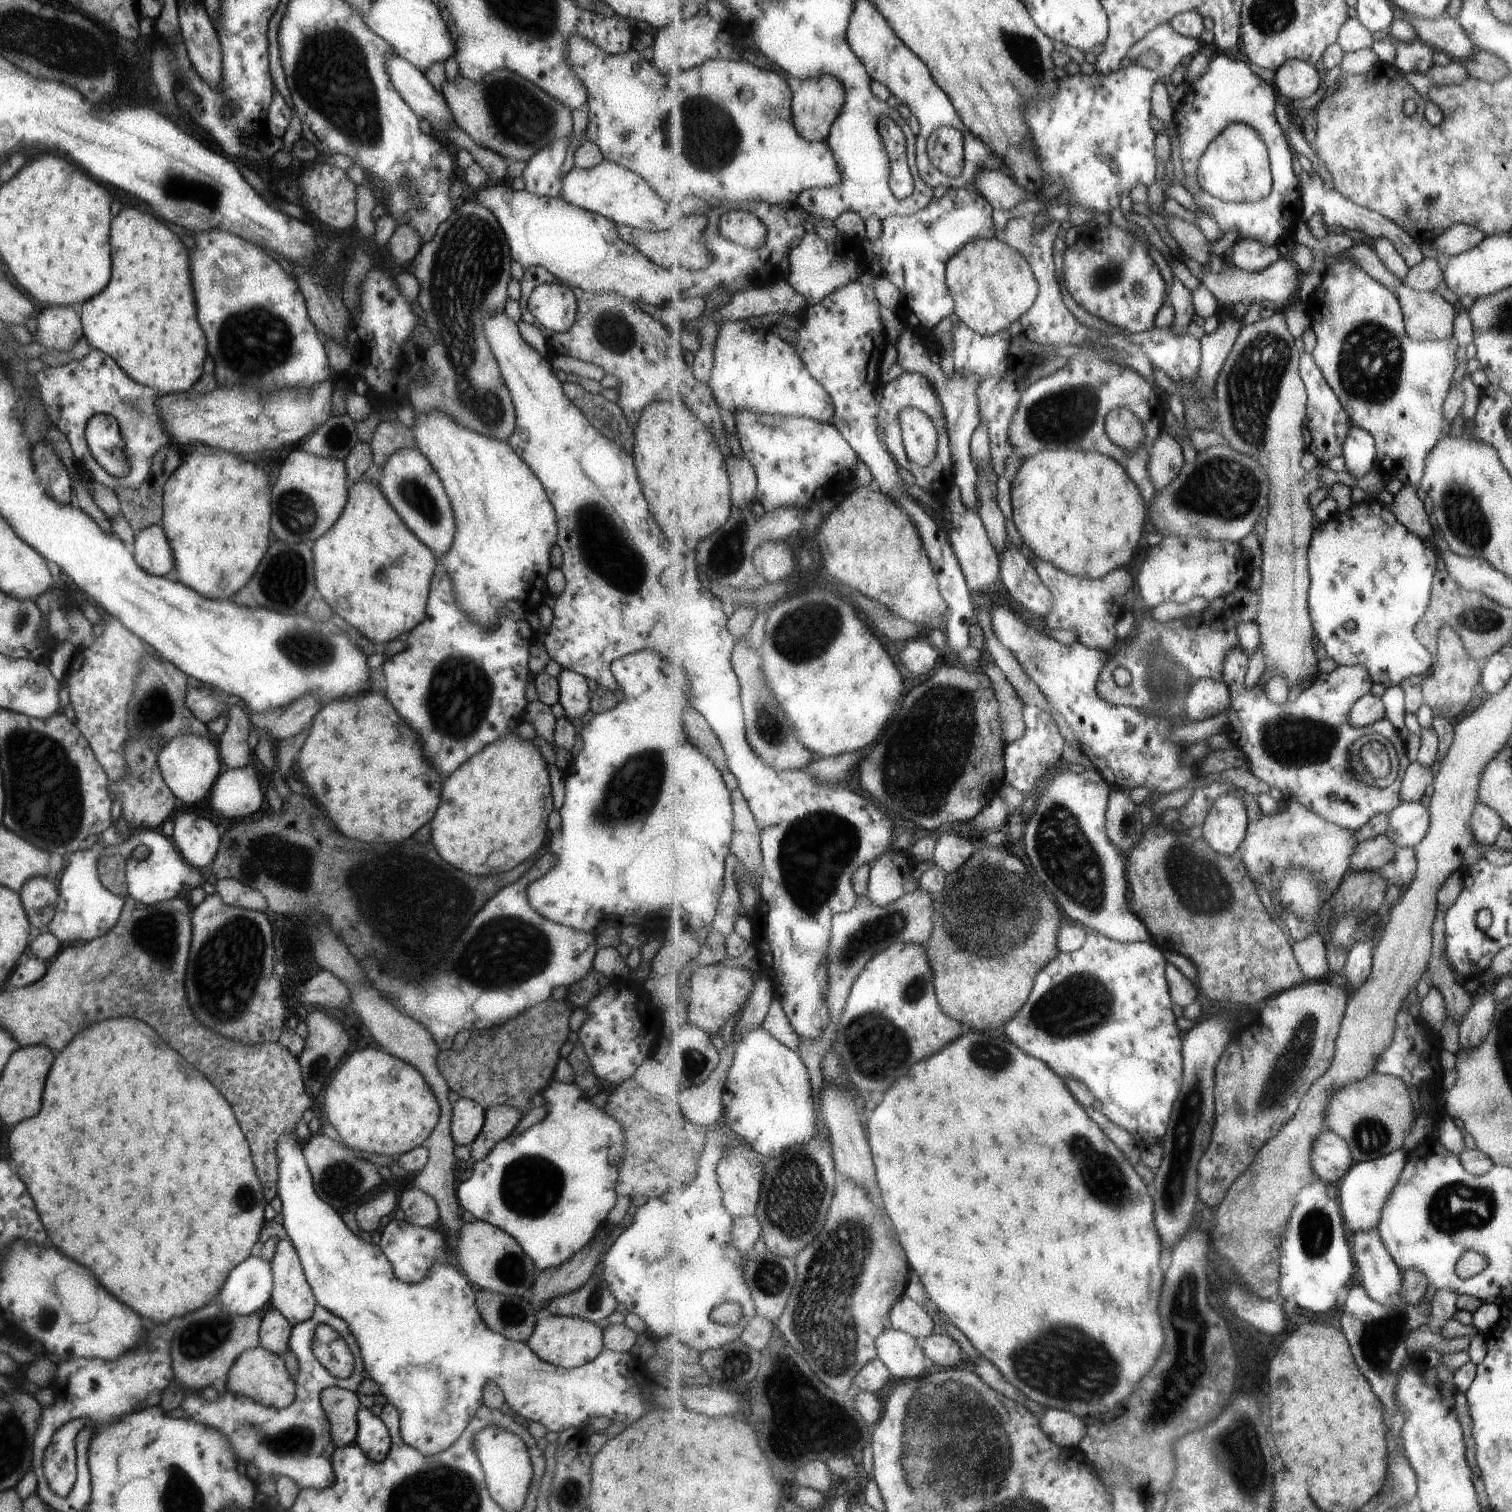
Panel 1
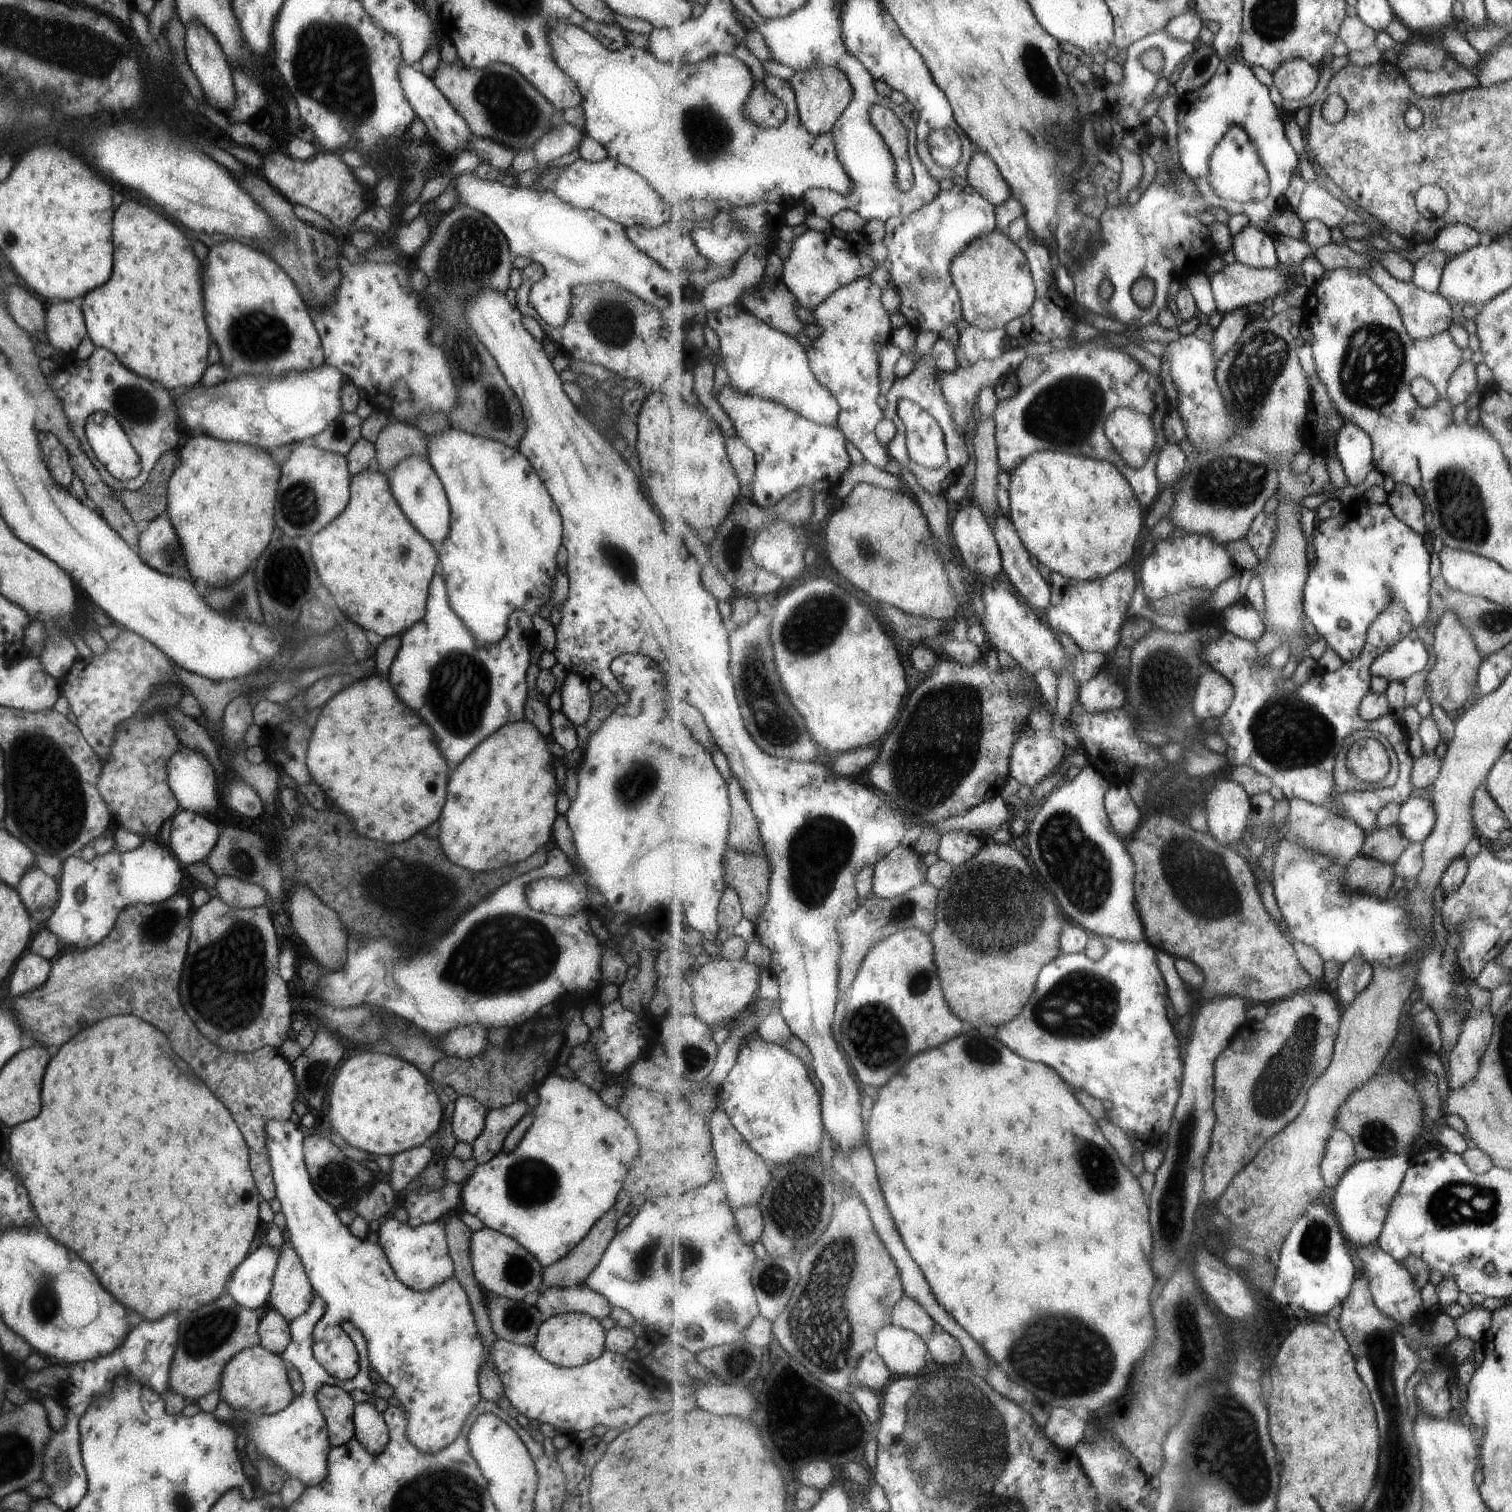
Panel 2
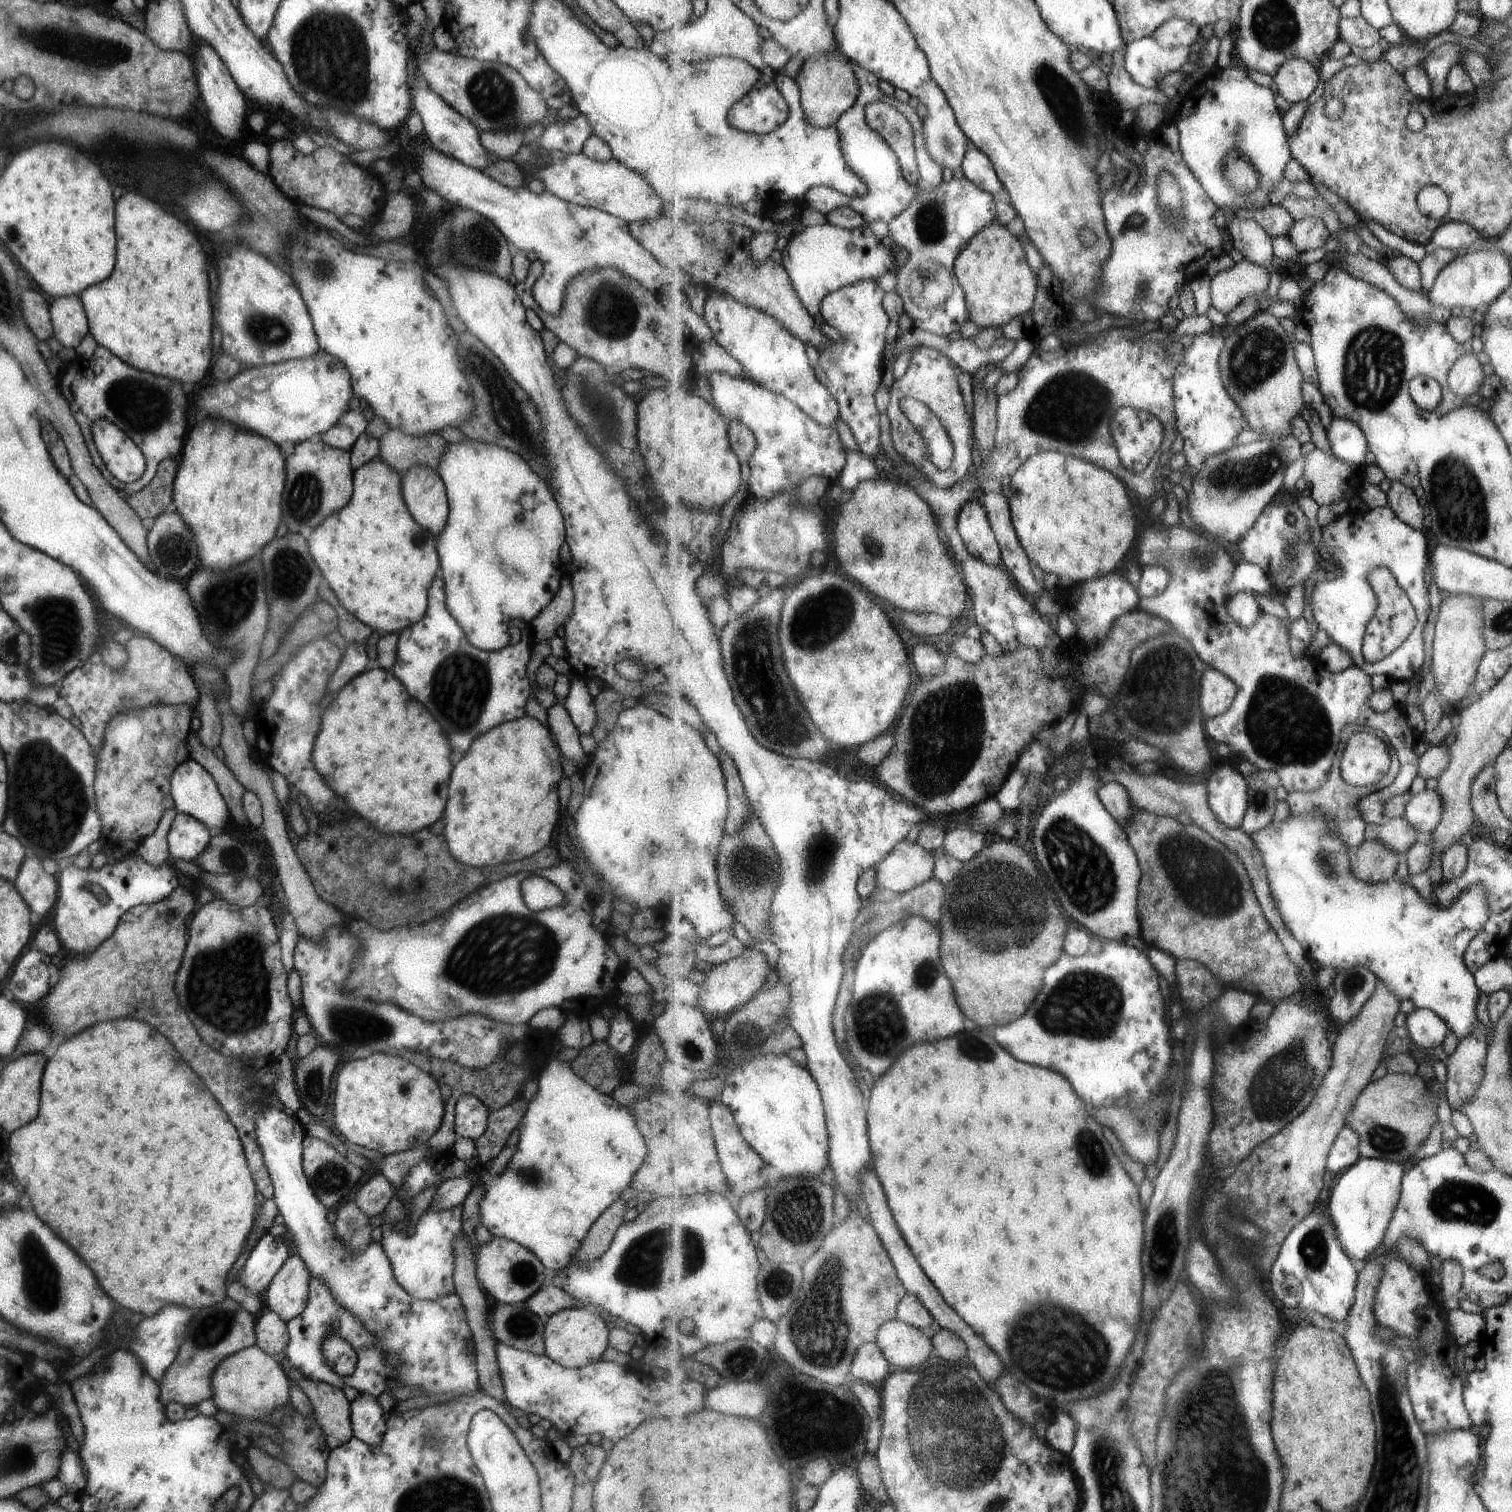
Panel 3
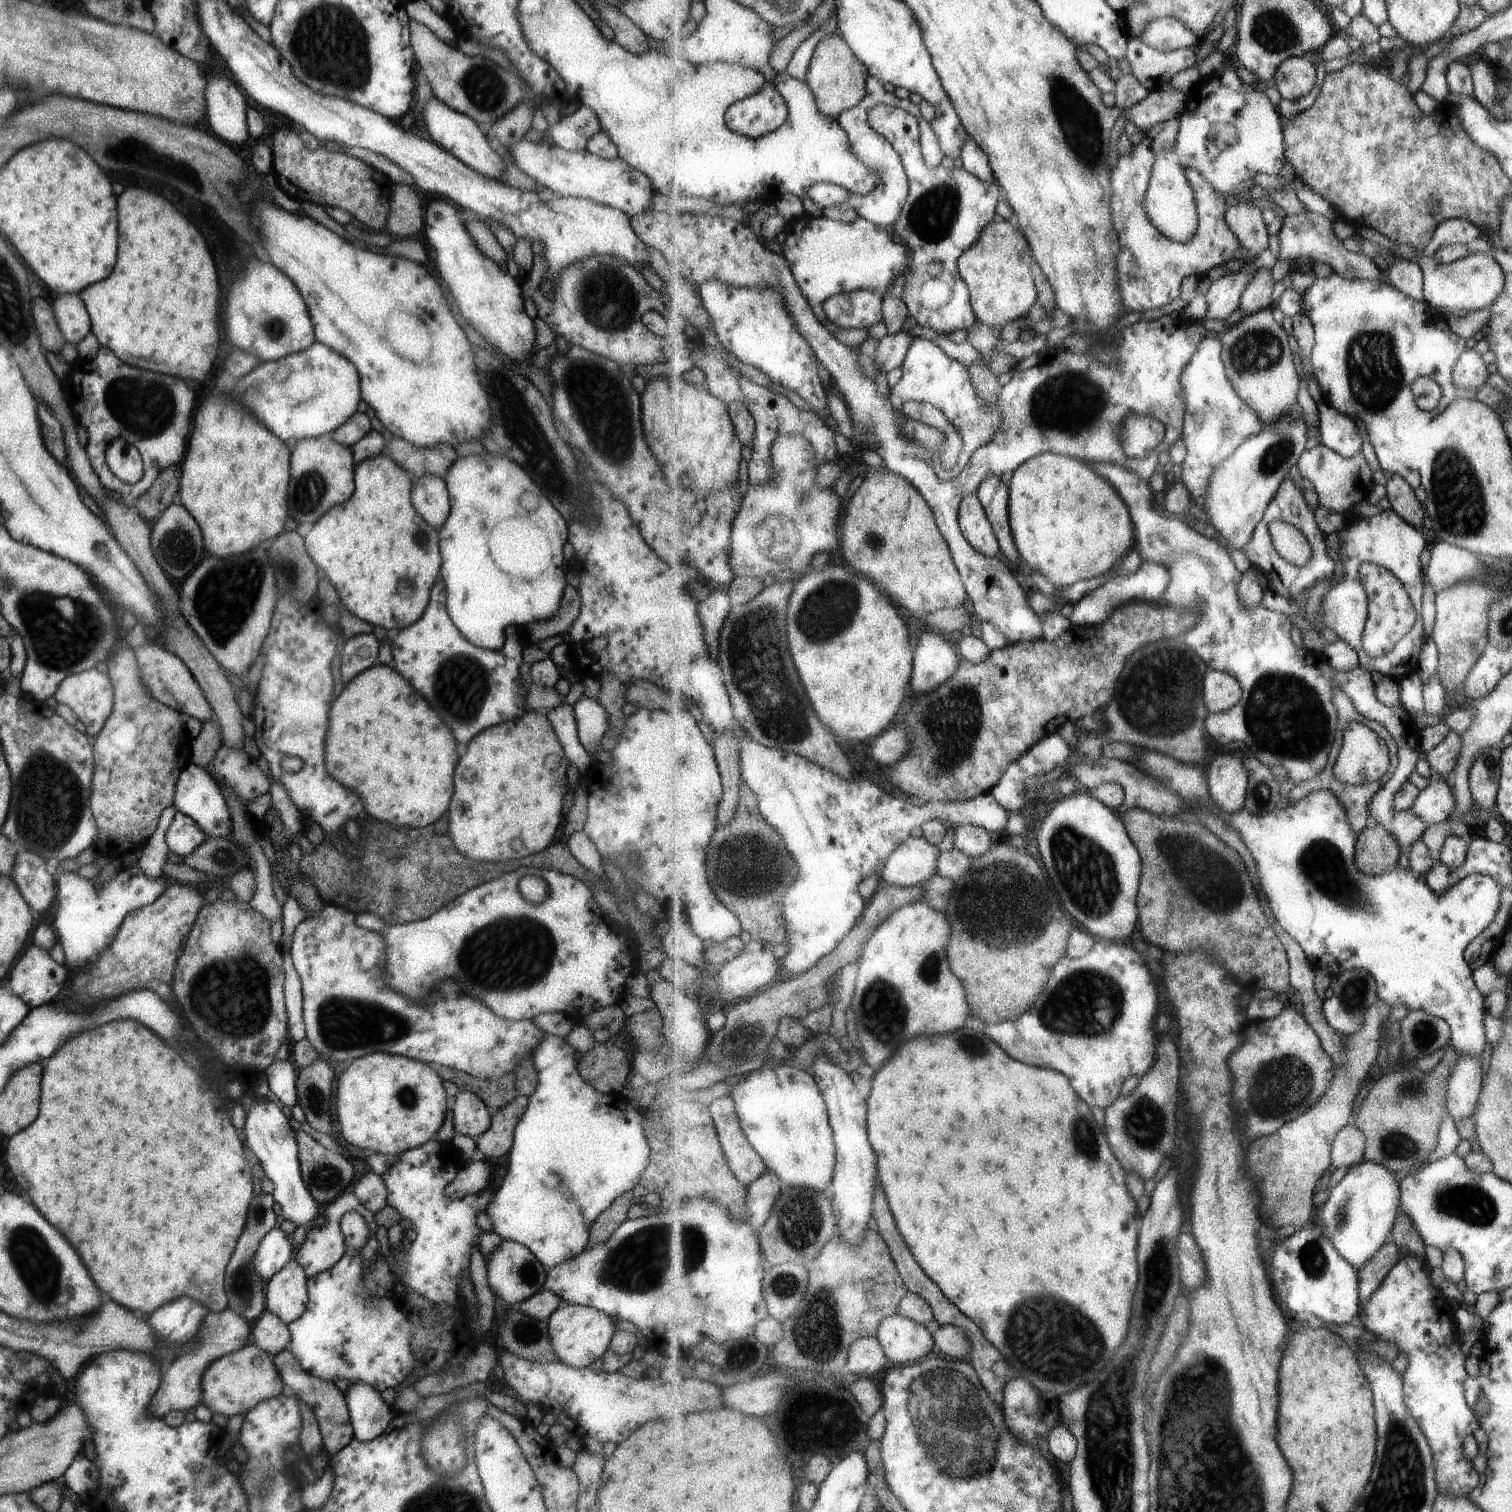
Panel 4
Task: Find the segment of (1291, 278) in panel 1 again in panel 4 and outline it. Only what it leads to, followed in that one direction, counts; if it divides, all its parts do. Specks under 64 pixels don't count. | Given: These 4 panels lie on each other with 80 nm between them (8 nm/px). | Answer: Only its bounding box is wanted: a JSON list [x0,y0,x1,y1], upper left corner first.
[1206,266,1259,321]

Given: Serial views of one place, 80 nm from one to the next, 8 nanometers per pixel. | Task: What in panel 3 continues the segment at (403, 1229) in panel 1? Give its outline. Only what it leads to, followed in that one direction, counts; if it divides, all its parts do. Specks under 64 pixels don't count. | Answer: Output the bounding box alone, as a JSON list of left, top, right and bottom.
[379,1206,462,1300]

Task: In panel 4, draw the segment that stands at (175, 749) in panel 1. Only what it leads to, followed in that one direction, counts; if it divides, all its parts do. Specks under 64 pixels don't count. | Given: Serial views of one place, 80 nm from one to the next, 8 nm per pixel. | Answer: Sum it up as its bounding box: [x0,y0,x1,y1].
[172,762,232,839]

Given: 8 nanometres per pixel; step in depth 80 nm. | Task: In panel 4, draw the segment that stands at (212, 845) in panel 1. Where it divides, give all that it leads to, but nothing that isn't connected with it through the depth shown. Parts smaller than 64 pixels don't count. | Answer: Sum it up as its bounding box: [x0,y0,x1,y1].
[164,811,206,858]

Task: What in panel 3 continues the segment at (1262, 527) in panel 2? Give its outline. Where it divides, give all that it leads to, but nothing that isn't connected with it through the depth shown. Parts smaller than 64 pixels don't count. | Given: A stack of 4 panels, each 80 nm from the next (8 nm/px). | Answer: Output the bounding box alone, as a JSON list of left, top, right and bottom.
[1240,487,1338,593]

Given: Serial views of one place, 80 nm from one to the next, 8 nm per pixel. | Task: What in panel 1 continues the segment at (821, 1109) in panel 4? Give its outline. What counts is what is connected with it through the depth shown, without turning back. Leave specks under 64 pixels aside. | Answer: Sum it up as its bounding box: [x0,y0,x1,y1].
[722,1026,817,1158]

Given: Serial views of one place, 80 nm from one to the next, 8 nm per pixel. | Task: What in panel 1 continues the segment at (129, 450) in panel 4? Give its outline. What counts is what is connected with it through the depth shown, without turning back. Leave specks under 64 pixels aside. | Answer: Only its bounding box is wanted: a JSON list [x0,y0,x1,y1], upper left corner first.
[84,414,130,477]

